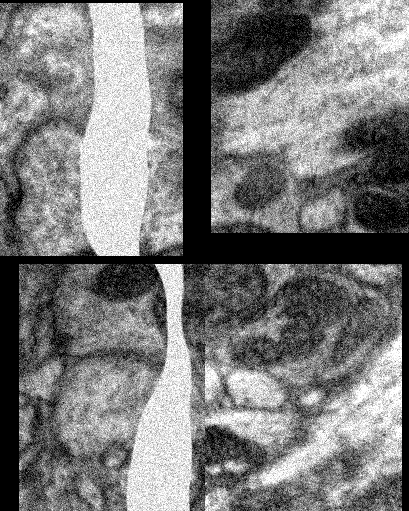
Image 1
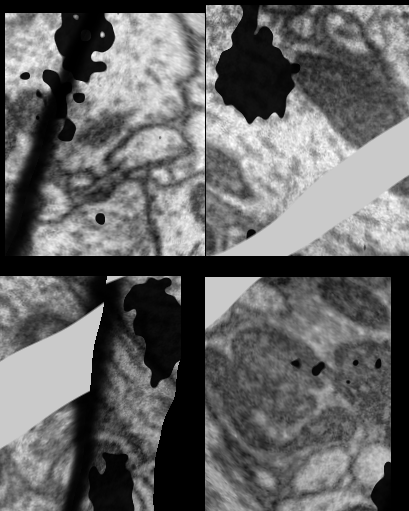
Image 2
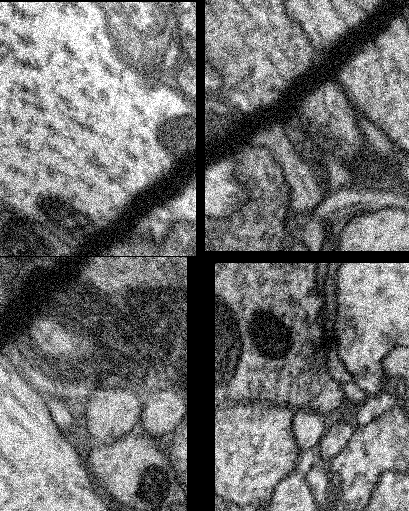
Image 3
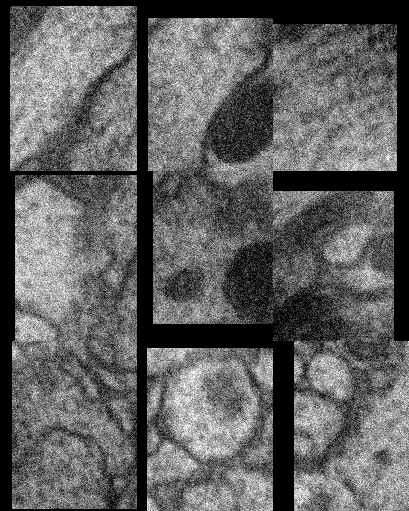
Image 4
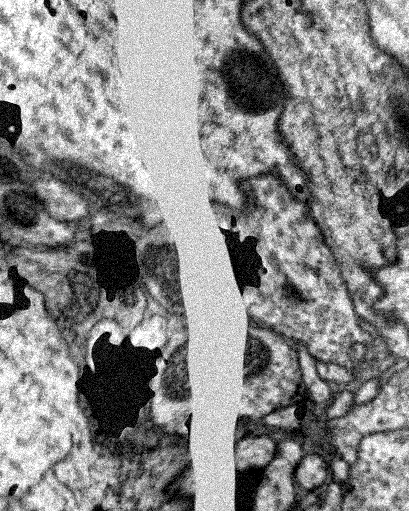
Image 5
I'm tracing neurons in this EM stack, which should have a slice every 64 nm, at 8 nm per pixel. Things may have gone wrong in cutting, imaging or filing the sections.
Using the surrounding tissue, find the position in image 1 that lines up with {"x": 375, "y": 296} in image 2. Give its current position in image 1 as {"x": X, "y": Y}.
{"x": 245, "y": 176}

